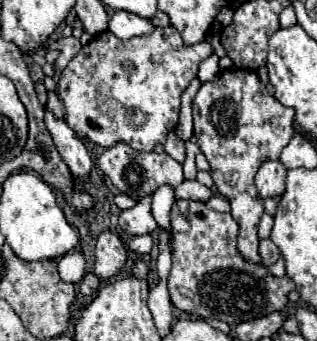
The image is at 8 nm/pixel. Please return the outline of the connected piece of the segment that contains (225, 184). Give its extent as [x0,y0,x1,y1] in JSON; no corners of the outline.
[192,69,294,263]

